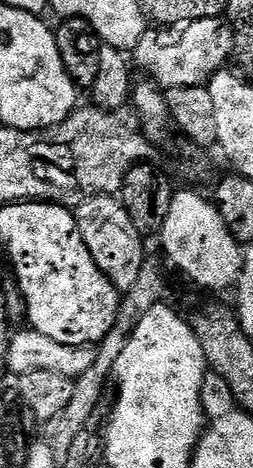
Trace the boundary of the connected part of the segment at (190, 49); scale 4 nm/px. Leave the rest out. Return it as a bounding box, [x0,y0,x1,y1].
[134,18,233,90]

